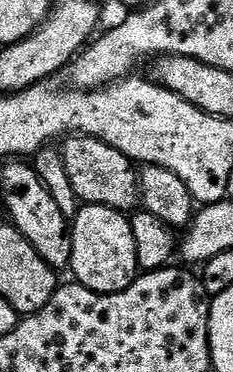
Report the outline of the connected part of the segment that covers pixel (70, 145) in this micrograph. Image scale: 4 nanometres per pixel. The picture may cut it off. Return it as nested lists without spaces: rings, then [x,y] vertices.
[[[71,133],[63,137],[60,149],[64,168],[68,168],[68,180],[72,184],[72,192],[76,192],[79,203],[87,206],[107,206],[123,212],[133,211],[139,205],[139,171],[135,163],[123,152],[102,143],[92,135],[81,133]]]

